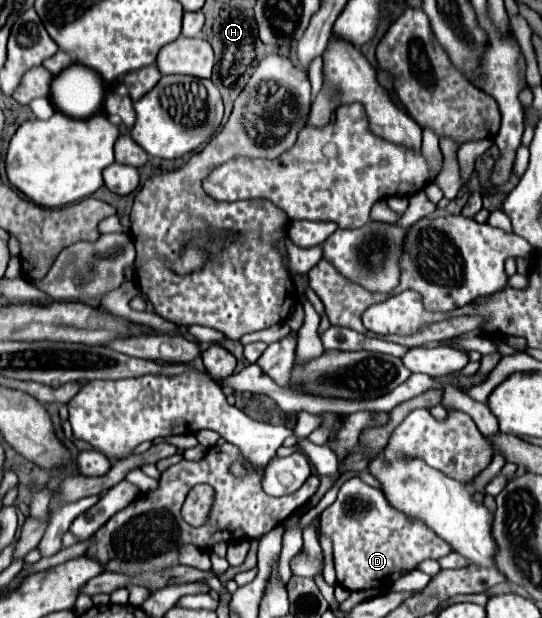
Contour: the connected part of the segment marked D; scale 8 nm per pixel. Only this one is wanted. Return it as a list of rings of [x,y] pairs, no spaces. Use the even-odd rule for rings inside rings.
[[[350,477],[342,483],[338,499],[320,515],[320,529],[334,543],[336,577],[348,591],[390,587],[382,583],[390,583],[396,577],[410,573],[424,559],[444,557],[452,551],[446,541],[440,541],[436,533],[430,533],[432,529],[396,513],[380,489],[366,485],[358,477]]]

